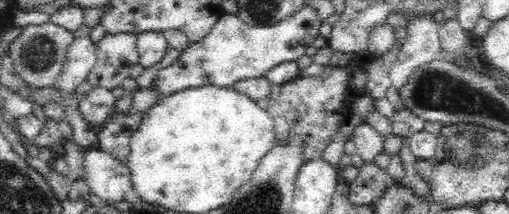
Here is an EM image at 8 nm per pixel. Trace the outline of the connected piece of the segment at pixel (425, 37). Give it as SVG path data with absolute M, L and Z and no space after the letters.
M412 19L407 29L407 38L400 47L397 62L390 68L392 86L398 91L410 82L410 76L424 63L430 62L440 56L440 39L438 24L433 19Z

